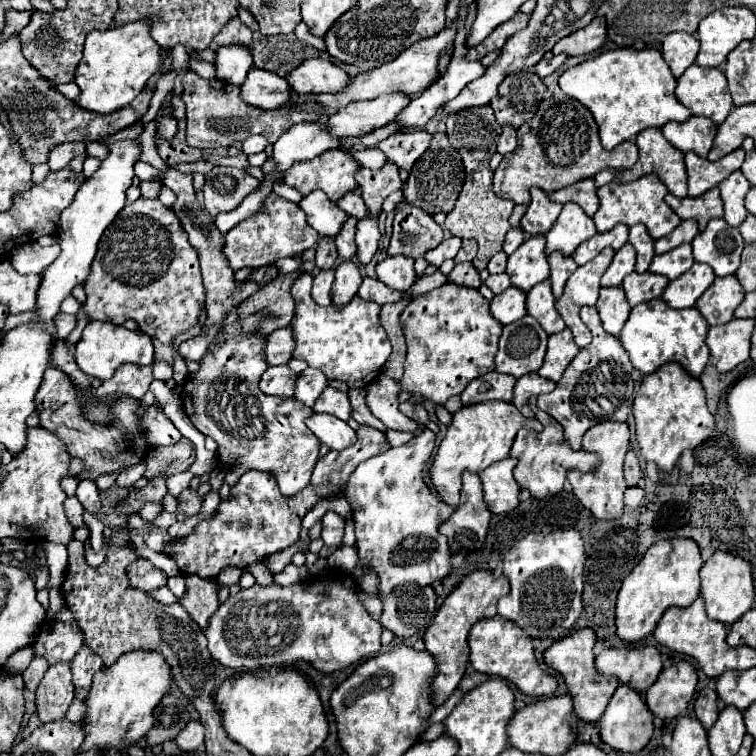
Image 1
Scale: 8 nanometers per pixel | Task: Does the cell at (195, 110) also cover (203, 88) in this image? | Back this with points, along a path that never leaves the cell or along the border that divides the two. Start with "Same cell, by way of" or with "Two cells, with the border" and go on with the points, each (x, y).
Same cell, by way of (197, 111)

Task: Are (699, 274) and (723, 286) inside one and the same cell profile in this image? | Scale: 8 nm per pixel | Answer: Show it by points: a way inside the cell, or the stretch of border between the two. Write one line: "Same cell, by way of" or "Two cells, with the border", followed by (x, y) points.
Two cells, with the border (696, 306), (696, 301), (698, 301), (698, 299), (706, 292), (706, 289), (710, 288), (710, 285), (712, 285), (714, 279), (717, 276)

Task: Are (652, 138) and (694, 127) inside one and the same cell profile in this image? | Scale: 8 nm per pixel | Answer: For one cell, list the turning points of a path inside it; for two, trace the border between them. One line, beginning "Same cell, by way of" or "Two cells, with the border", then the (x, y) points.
Two cells, with the border (661, 128), (664, 137), (674, 147), (677, 147), (678, 149), (680, 149), (680, 151), (683, 151), (685, 154)

